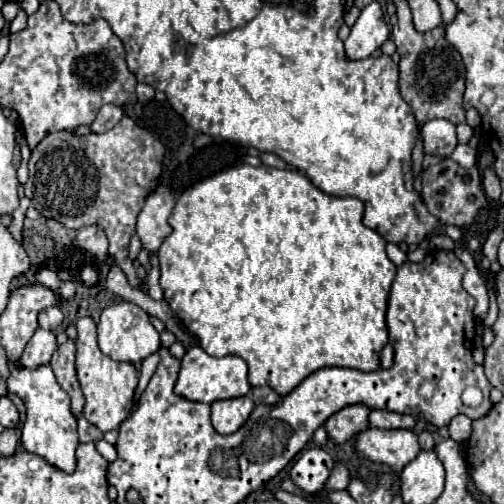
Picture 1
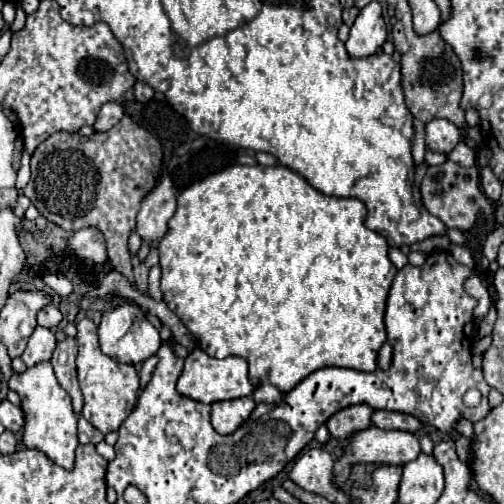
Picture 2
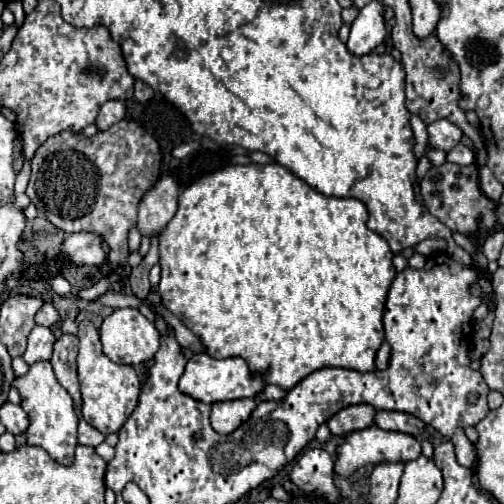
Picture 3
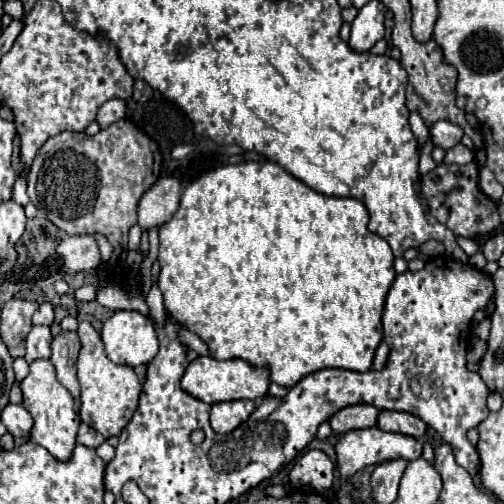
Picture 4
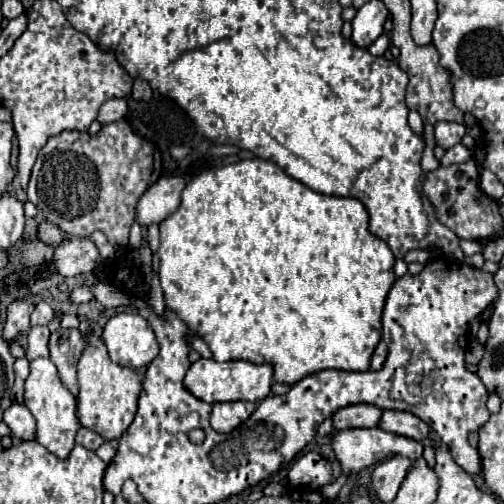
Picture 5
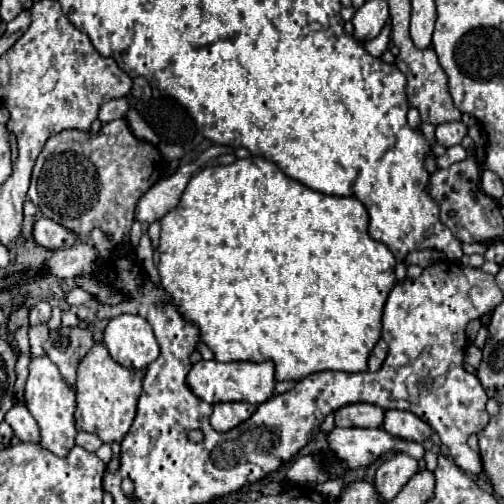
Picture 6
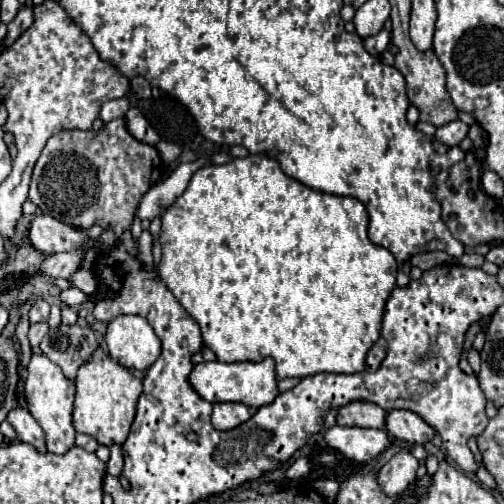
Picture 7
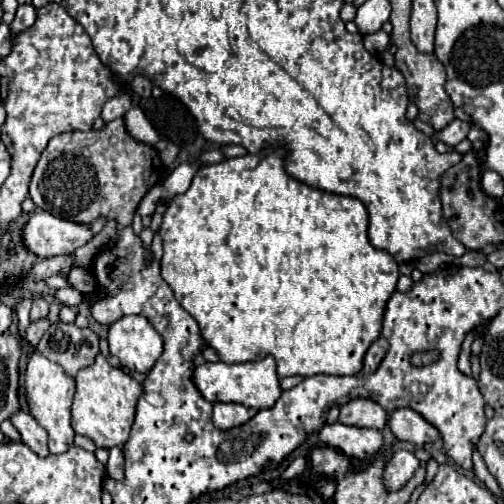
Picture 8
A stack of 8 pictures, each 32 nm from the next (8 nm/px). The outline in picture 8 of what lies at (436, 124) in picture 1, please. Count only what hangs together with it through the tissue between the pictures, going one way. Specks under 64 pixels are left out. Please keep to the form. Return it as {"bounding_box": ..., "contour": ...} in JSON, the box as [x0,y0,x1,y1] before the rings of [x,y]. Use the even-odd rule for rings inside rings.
{"bounding_box":[436,120,470,146],"contour":[[[452,120],[444,130],[440,130],[440,132],[436,134],[436,138],[442,140],[444,144],[456,146],[458,142],[462,142],[462,140],[468,136],[468,130],[470,130],[470,124],[468,124],[468,122]]]}

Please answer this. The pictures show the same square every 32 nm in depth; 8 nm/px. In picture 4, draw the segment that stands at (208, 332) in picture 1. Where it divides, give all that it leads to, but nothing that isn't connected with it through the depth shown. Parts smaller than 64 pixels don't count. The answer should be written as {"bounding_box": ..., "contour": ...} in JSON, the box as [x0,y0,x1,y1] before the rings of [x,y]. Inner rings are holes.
{"bounding_box":[158,160,396,388],"contour":[[[262,160],[262,162],[242,162],[242,164],[218,166],[217,168],[204,172],[183,189],[180,198],[180,208],[178,208],[176,214],[174,214],[166,224],[162,224],[159,228],[158,261],[160,264],[158,282],[160,282],[162,294],[166,296],[166,298],[164,298],[166,310],[168,310],[180,324],[184,324],[190,332],[198,334],[198,336],[206,342],[206,346],[210,348],[210,352],[212,352],[212,356],[214,356],[216,360],[242,358],[242,360],[248,360],[252,366],[268,366],[268,368],[270,368],[270,380],[276,382],[276,384],[280,384],[280,386],[286,386],[286,388],[294,386],[294,384],[300,382],[304,376],[308,376],[308,374],[312,374],[312,372],[318,372],[318,370],[322,370],[322,368],[344,368],[344,370],[356,370],[356,372],[368,372],[368,370],[372,368],[374,352],[376,352],[376,348],[378,348],[378,344],[380,344],[380,340],[382,340],[382,320],[380,320],[380,318],[382,318],[386,294],[388,294],[388,290],[390,290],[390,286],[392,286],[392,282],[394,282],[394,278],[396,278],[396,272],[394,272],[394,256],[392,256],[392,250],[390,250],[390,246],[388,246],[386,240],[382,240],[380,236],[376,236],[376,234],[372,234],[372,232],[368,230],[368,210],[366,210],[366,206],[364,206],[360,200],[356,200],[356,198],[330,198],[330,196],[324,196],[324,194],[320,194],[320,192],[308,188],[304,182],[296,180],[294,176],[290,176],[284,168],[280,168],[280,166],[274,164],[274,162],[264,162],[264,160]]]}

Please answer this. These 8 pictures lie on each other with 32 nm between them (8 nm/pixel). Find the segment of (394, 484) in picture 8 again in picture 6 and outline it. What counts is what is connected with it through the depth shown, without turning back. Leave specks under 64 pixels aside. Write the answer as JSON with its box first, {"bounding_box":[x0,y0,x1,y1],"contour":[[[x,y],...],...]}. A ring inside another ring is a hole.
{"bounding_box":[374,452,418,500],"contour":[[[396,452],[388,462],[384,462],[376,470],[374,484],[386,500],[392,500],[408,484],[408,480],[416,474],[416,470],[418,470],[418,462],[412,456],[404,452]]]}

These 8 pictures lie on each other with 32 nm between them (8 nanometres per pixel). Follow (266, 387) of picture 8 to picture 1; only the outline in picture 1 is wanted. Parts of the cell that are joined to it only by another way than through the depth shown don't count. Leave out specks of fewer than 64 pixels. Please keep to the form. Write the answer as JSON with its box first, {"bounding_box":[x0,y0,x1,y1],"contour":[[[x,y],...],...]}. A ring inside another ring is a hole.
{"bounding_box":[174,346,252,404],"contour":[[[192,346],[186,356],[182,358],[182,368],[178,374],[178,382],[174,392],[196,402],[206,402],[212,404],[216,400],[228,400],[228,398],[238,398],[246,396],[252,390],[248,382],[248,366],[240,356],[224,356],[224,358],[214,358],[208,356],[200,346]]]}

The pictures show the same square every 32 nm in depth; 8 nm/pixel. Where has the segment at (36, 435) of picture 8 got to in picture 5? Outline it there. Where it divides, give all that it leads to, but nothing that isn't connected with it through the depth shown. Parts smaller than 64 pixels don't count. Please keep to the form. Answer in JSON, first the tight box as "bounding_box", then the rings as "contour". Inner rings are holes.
{"bounding_box":[4,404,36,440],"contour":[[[12,404],[12,408],[4,412],[4,422],[18,440],[36,440],[36,420],[24,404]]]}

